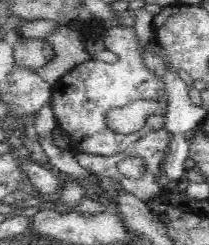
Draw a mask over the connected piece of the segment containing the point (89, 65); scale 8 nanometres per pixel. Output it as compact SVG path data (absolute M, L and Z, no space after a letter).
M114 24L105 30L102 38L105 47L115 51L119 59L112 64L92 58L83 60L56 82L49 104L56 117L58 129L65 132L69 139L68 149L76 153L112 156L127 149L132 143L138 142L145 134L165 128L165 118L160 113L148 116L142 128L130 131L130 134L126 135L108 126L106 115L110 109L126 106L138 99L159 98L165 96L167 92L165 83L144 67L140 59L144 49L138 45L134 29Z

